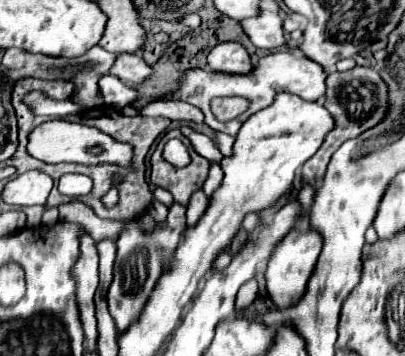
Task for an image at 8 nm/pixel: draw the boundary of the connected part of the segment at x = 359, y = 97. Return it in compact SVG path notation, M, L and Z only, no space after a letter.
M356 66L348 72L332 72L326 80L326 110L334 116L336 120L336 128L326 136L324 144L320 146L320 150L310 158L310 162L306 162L302 166L302 174L304 174L304 182L312 182L312 184L320 184L320 180L324 178L326 166L330 162L330 156L342 146L344 140L358 136L360 132L376 126L388 110L388 92L386 92L386 84L382 82L382 78L378 76L378 72L364 68L364 66Z

